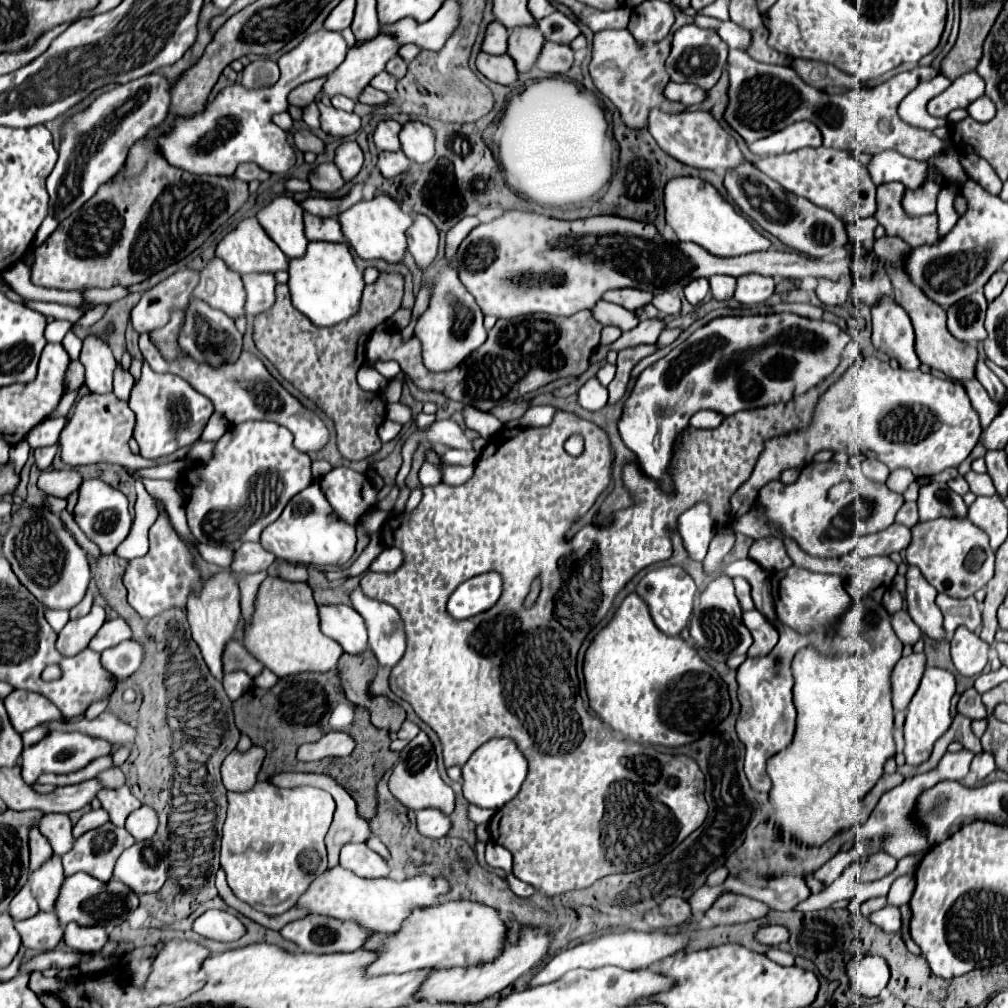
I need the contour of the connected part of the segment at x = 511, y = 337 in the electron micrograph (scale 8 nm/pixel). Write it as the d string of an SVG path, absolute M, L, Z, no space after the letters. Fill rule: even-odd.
M577 312L577 316L551 316L551 314L529 314L511 320L497 320L489 330L487 342L477 348L459 368L443 374L427 372L421 362L419 340L411 338L407 344L401 342L401 334L373 332L367 340L369 360L397 360L405 378L421 390L441 392L451 400L463 402L465 406L491 412L495 406L517 400L533 390L547 386L559 378L577 378L591 366L591 354L601 344L601 322L595 320L593 312Z

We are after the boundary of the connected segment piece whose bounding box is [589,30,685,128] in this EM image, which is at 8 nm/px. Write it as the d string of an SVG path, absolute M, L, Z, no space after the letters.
M601 30L593 38L593 58L589 62L589 74L593 84L601 94L605 94L615 108L621 112L621 118L631 128L643 128L647 122L647 112L651 108L663 108L665 112L681 112L685 106L669 104L659 96L659 88L669 82L665 70L665 58L669 56L669 42L651 44L651 48L635 48L635 38L627 30Z

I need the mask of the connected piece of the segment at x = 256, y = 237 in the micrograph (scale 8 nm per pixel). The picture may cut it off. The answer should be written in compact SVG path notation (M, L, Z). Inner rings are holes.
M247 218L243 220L233 232L229 232L219 244L215 252L233 272L239 274L255 274L255 272L279 272L289 268L289 258L281 252L281 248L263 232L263 226L259 224L257 218Z

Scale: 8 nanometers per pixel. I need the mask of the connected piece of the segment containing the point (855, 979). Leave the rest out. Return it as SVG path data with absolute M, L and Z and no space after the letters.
M863 956L847 966L853 988L863 998L875 998L889 984L891 970L881 956Z

